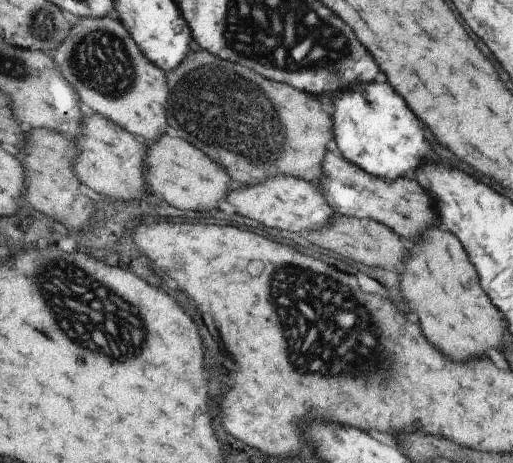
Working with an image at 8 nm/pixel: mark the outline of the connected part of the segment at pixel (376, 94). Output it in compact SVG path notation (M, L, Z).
M369 84L365 90L355 86L349 94L333 92L335 98L324 101L330 108L331 138L345 160L359 166L367 174L381 180L395 180L407 176L419 166L429 152L423 128L405 102L391 90L391 86Z

